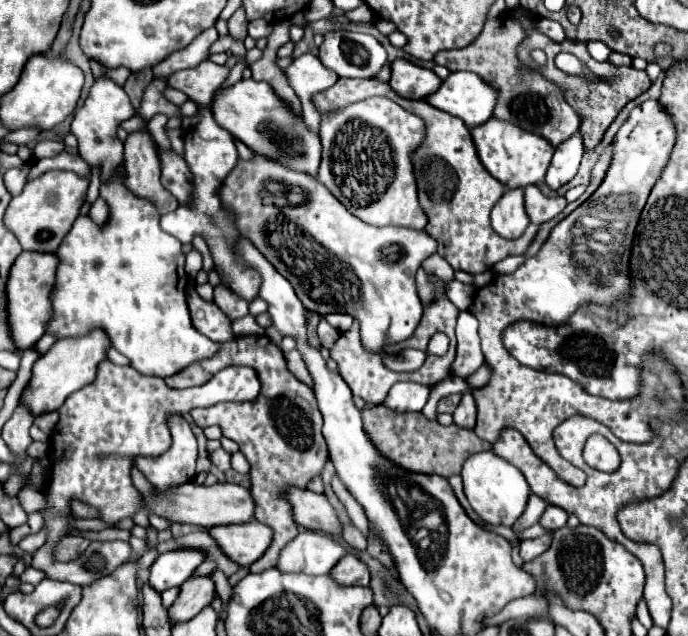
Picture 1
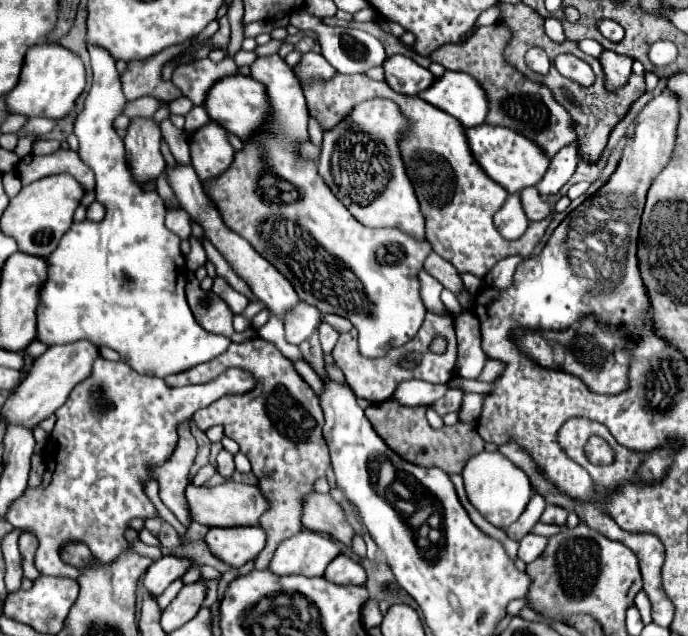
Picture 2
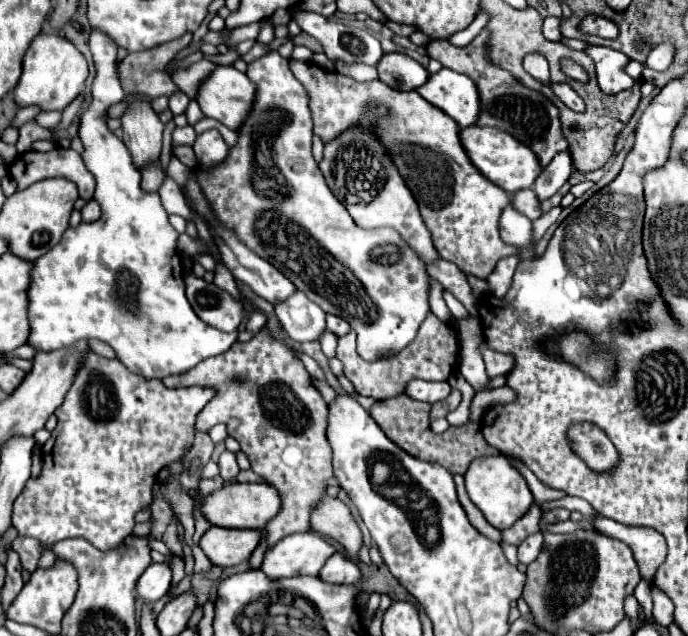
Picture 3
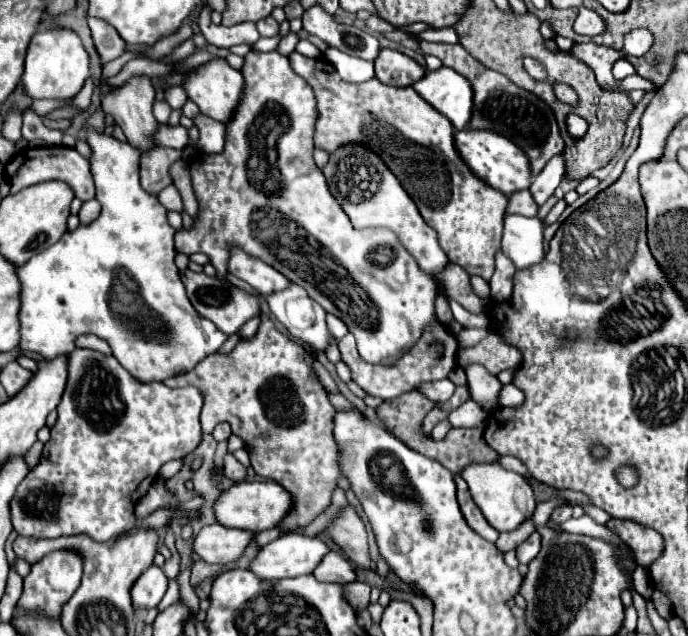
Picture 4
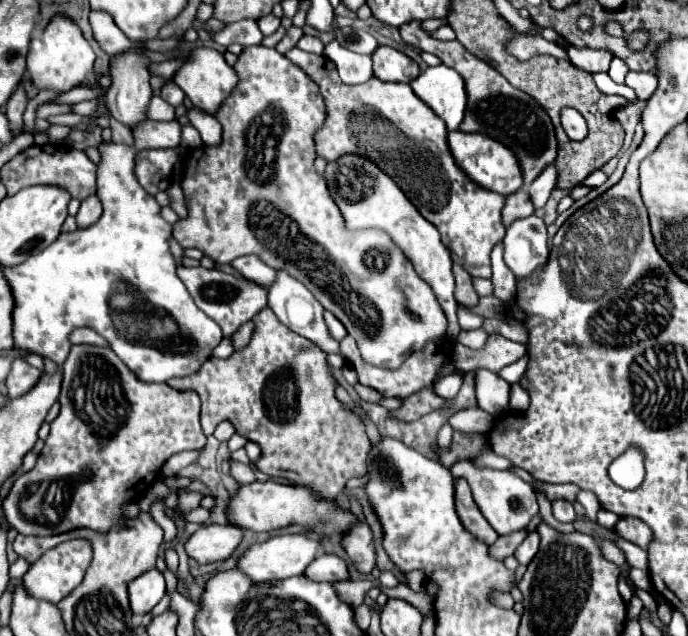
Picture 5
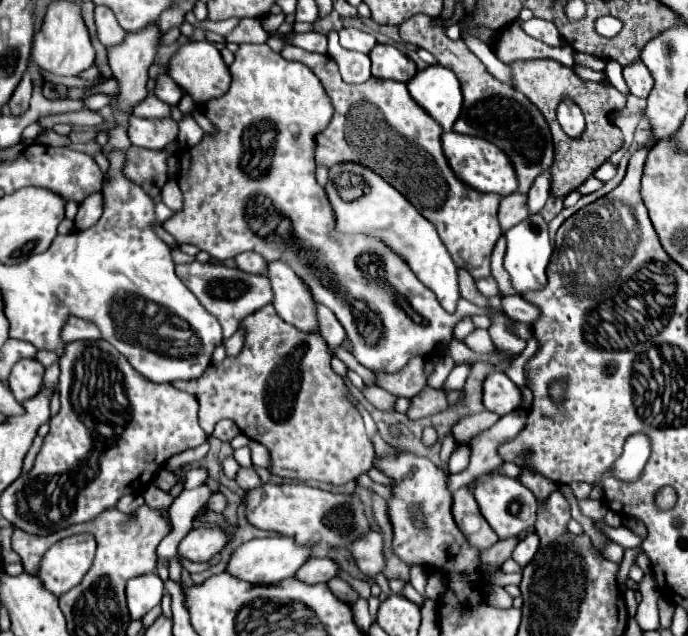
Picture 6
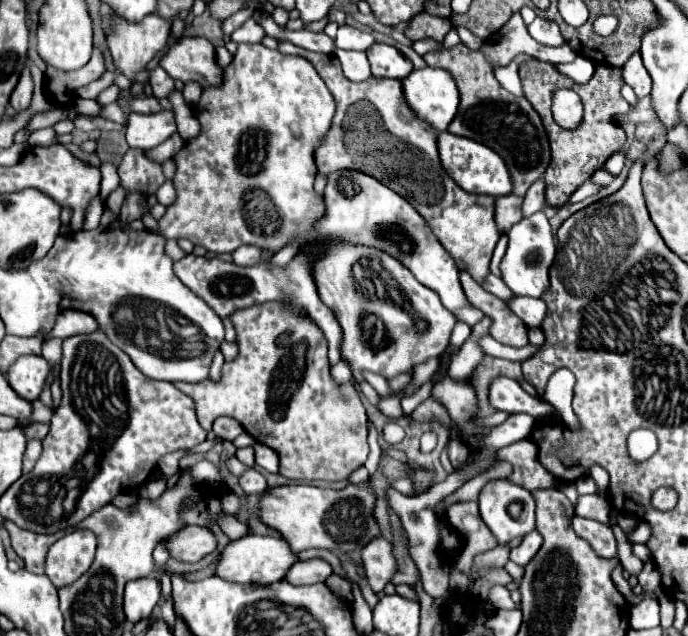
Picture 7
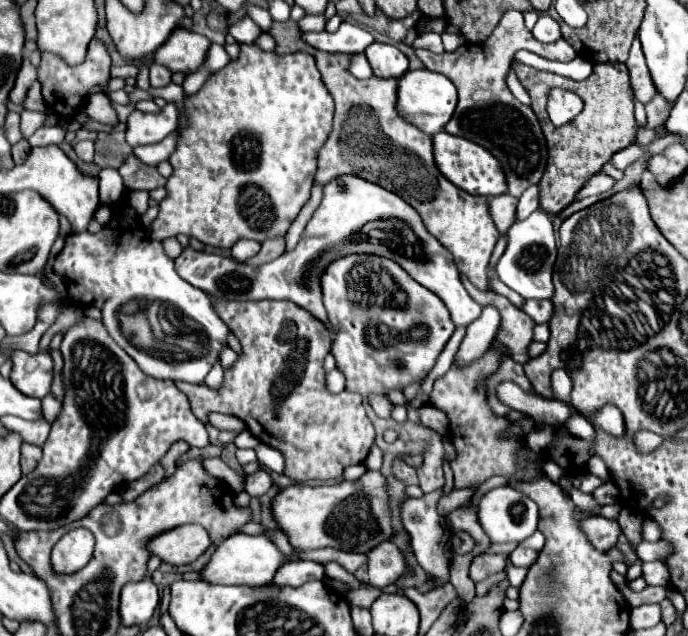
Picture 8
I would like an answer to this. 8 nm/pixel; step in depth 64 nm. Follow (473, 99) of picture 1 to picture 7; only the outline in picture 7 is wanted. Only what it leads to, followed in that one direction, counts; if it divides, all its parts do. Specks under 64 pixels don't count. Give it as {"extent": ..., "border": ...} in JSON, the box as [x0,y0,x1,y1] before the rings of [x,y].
{"extent":[402,66,460,132],"border":[[[426,66],[406,76],[402,84],[408,106],[420,120],[430,122],[438,132],[448,130],[460,104],[460,94],[450,72]]]}

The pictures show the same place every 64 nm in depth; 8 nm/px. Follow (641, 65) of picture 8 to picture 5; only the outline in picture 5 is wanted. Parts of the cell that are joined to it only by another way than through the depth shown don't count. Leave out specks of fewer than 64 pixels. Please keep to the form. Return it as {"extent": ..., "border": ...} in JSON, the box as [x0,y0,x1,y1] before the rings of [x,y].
{"extent":[625,71,658,101],"border":[[[630,71],[626,75],[625,84],[636,90],[638,99],[646,101],[654,94],[654,90],[656,90],[658,80],[654,80],[654,78],[656,76],[652,76],[652,74],[640,74],[640,72]]]}

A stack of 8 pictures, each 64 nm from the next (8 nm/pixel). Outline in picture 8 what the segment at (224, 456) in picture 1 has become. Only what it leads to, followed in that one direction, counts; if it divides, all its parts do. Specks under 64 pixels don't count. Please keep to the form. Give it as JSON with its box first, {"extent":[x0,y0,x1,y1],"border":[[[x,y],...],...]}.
{"extent":[244,470,272,498],"border":[[[256,470],[254,474],[246,476],[246,480],[244,480],[244,490],[254,498],[268,492],[270,486],[272,486],[272,478],[264,470]]]}

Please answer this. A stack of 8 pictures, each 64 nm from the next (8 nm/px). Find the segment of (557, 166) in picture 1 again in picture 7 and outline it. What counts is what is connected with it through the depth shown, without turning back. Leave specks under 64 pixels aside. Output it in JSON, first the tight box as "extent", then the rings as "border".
{"extent":[522,178,546,216],"border":[[[540,178],[540,180],[536,180],[536,182],[530,186],[530,190],[526,192],[524,204],[522,204],[522,212],[524,212],[524,216],[534,214],[534,212],[542,210],[544,204],[546,204],[546,184],[544,184],[544,180]]]}

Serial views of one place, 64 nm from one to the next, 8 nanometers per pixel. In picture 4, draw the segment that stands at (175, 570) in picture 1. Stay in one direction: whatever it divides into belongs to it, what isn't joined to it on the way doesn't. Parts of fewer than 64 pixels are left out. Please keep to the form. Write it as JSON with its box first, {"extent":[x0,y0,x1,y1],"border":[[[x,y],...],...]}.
{"extent":[132,566,168,608],"border":[[[150,566],[132,586],[132,602],[136,608],[154,608],[160,604],[168,588],[168,578],[162,568]]]}

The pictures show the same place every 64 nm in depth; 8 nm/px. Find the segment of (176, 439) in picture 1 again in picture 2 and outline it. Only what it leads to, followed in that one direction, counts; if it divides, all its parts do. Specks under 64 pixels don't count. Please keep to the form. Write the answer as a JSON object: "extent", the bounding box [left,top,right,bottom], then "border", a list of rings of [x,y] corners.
{"extent":[150,424,196,526],"border":[[[178,424],[178,444],[176,452],[172,452],[170,460],[162,466],[154,466],[150,470],[152,480],[158,482],[160,500],[172,510],[172,514],[184,524],[190,526],[188,520],[188,504],[184,498],[184,488],[188,486],[188,474],[196,458],[196,440],[190,434],[188,424]]]}

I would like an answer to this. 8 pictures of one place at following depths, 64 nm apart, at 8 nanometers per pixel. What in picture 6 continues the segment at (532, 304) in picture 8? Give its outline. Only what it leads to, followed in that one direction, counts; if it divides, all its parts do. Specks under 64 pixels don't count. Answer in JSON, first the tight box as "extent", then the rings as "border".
{"extent":[502,294,540,324],"border":[[[514,294],[514,296],[506,296],[502,298],[502,310],[506,312],[506,316],[512,316],[512,320],[516,322],[524,322],[524,324],[534,324],[534,320],[538,318],[540,310],[532,304],[528,304],[522,296]]]}

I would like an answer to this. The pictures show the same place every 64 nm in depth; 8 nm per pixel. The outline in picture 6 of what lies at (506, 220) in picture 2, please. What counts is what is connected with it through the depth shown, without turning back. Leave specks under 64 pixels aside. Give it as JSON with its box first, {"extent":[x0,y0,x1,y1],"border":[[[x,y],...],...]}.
{"extent":[504,214,552,294],"border":[[[532,214],[526,220],[522,220],[520,224],[512,226],[506,234],[506,256],[504,256],[504,268],[508,270],[510,278],[512,278],[512,286],[516,288],[518,294],[526,292],[526,290],[540,290],[546,284],[546,266],[552,254],[552,244],[550,244],[550,236],[548,236],[548,224],[540,214]]]}

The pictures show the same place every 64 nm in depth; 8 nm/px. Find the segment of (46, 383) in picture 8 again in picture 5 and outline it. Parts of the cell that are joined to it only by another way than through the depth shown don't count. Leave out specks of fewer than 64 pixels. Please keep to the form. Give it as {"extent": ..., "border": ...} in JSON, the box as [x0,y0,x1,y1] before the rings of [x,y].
{"extent":[6,358,40,398],"border":[[[16,358],[8,376],[6,376],[6,388],[8,388],[8,398],[18,398],[26,394],[40,378],[40,370],[32,368],[26,364],[22,358]]]}

